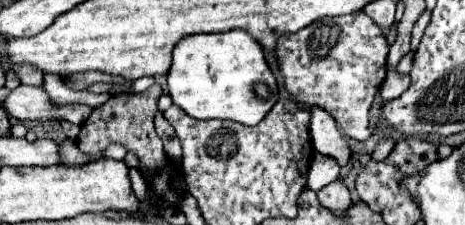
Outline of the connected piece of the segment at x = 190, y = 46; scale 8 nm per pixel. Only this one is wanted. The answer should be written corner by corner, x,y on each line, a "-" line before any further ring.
243,29
213,35
189,35
181,39
173,51
173,65
167,73
167,85
173,103
187,115
195,119
231,119
243,125
257,125
279,99
279,87
267,65
263,47

